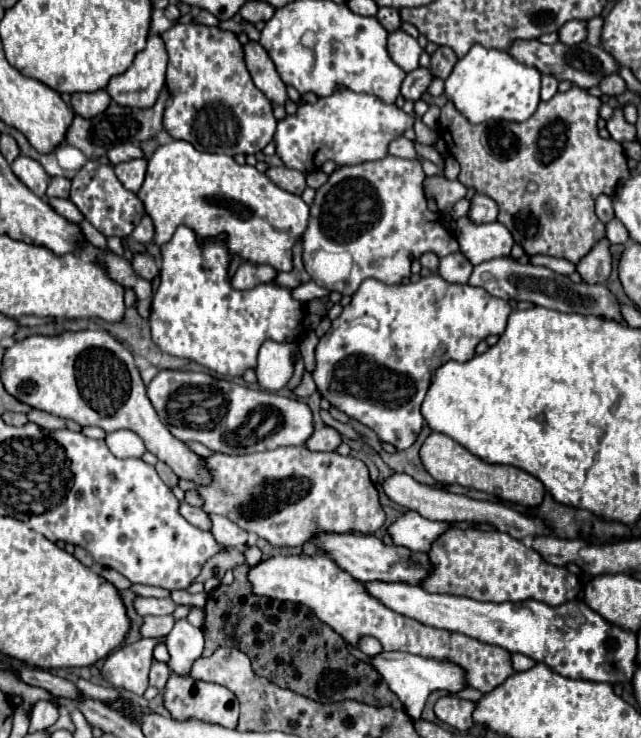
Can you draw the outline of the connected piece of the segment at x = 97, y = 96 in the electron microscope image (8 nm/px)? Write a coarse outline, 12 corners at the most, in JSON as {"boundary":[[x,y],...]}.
{"boundary":[[105,89],[73,93],[73,111],[85,119],[105,111],[111,97]]}

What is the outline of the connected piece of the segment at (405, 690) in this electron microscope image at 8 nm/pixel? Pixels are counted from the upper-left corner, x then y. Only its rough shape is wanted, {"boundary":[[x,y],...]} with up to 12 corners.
{"boundary":[[401,651],[373,657],[375,669],[419,719],[433,691],[459,693],[467,671]]}

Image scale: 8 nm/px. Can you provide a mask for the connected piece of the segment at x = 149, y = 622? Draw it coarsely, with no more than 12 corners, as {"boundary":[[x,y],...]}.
{"boundary":[[147,615],[143,637],[165,637],[173,629],[173,615]]}

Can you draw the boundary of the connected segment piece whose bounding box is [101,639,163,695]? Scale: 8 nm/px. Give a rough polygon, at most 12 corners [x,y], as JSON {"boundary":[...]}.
{"boundary":[[141,639],[111,653],[103,677],[143,695],[149,687],[153,647]]}

